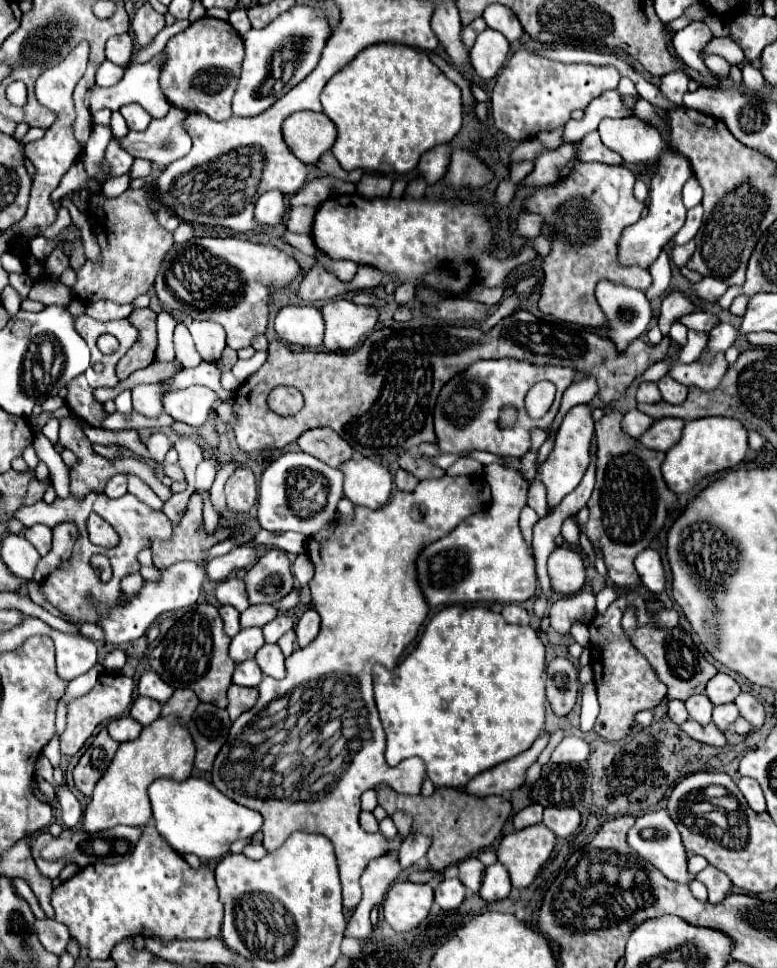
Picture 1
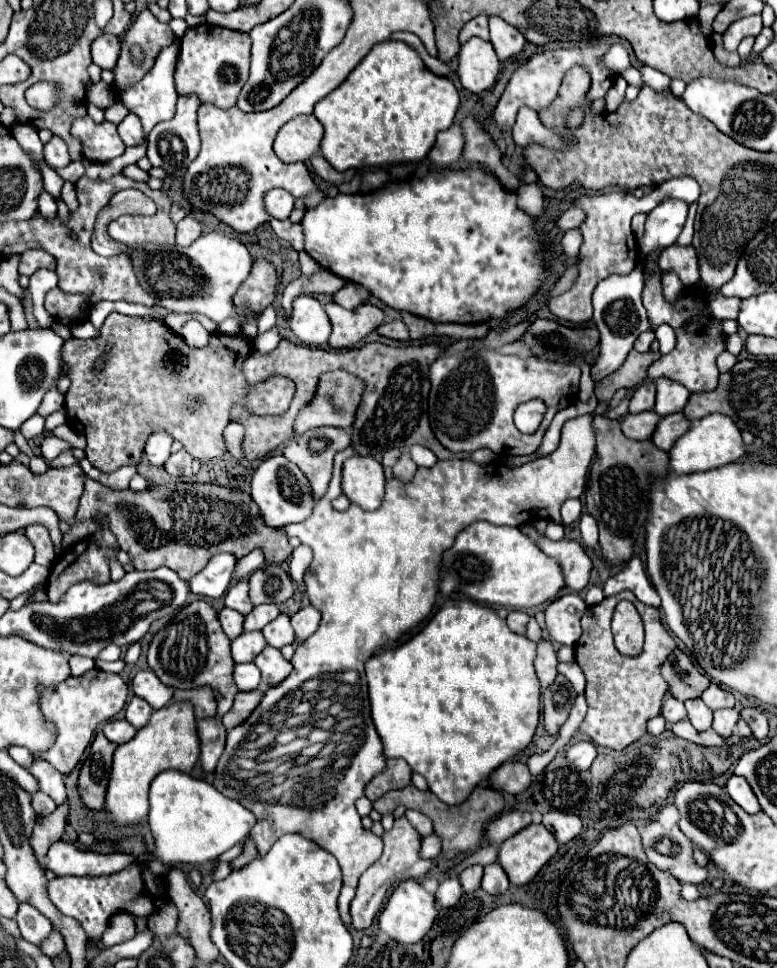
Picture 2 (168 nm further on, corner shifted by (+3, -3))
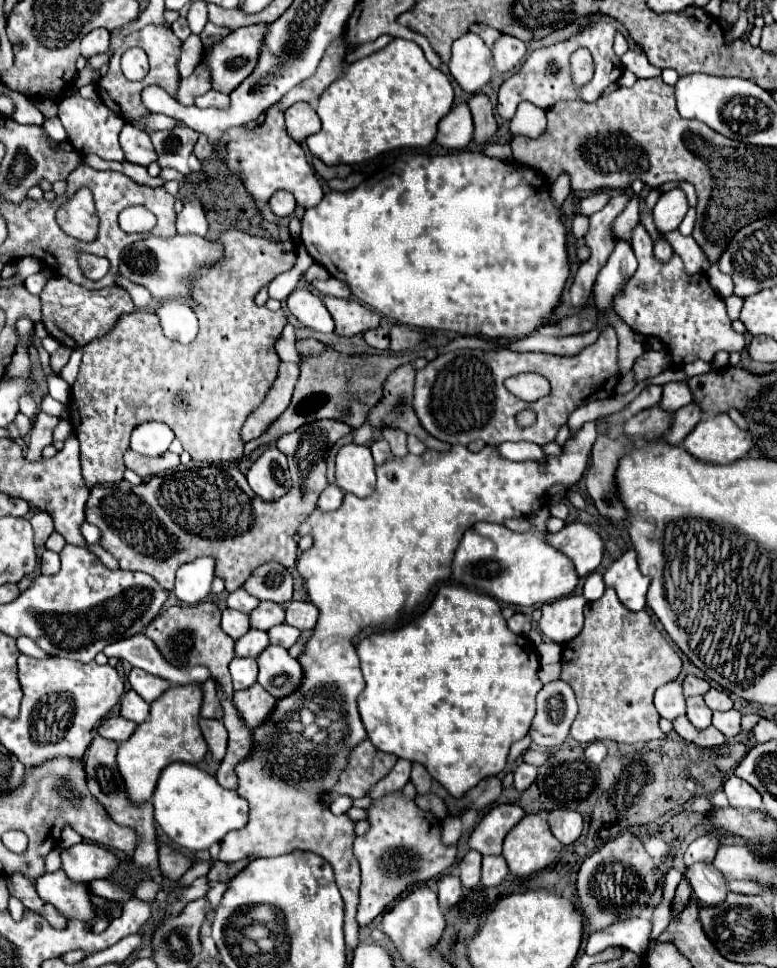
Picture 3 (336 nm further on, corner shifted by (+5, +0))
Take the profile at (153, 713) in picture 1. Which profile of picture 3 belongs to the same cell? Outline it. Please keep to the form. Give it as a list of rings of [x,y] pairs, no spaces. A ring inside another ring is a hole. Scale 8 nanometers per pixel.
[[[127,691],[121,699],[121,715],[129,721],[143,723],[149,717],[149,703],[135,691]]]

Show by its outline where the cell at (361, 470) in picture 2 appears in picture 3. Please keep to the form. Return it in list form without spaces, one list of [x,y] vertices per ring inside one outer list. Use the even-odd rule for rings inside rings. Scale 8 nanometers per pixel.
[[[343,445],[335,455],[337,485],[357,497],[369,497],[375,489],[375,463],[369,447]]]

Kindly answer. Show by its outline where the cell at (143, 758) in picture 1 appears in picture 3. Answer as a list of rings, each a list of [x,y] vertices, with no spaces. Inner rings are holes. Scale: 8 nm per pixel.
[[[201,683],[169,687],[159,699],[155,699],[155,703],[151,703],[149,719],[135,729],[135,733],[131,735],[131,741],[125,741],[123,745],[119,745],[117,765],[125,779],[131,801],[135,803],[149,801],[153,797],[161,771],[169,763],[173,761],[199,763],[205,757],[207,743],[203,741],[203,735],[197,727],[201,703],[203,703]]]

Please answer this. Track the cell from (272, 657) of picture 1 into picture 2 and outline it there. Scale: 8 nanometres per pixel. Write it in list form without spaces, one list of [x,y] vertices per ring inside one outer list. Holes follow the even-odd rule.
[[[267,646],[253,662],[255,662],[255,666],[261,670],[261,674],[263,674],[261,688],[279,684],[279,682],[285,680],[285,678],[291,674],[291,670],[293,670],[291,662],[285,660],[285,658],[281,656],[281,652],[279,652],[277,648],[273,648],[273,646]]]

